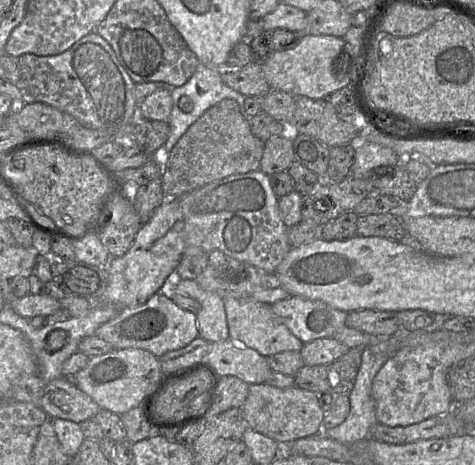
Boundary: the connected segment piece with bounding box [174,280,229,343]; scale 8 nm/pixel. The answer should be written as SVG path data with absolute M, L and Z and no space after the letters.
M176 280L174 292L200 303L196 313L200 337L211 343L229 339L225 306L218 294L204 290L195 280Z

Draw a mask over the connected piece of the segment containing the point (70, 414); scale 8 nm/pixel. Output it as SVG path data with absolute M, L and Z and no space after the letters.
M65 377L46 383L40 394L40 407L50 419L65 419L82 423L94 418L100 406Z

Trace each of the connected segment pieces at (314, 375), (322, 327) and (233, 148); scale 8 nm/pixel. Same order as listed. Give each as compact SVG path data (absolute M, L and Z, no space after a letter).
M350 349L329 364L302 366L295 375L295 385L314 393L348 395L359 371L362 349Z
M289 296L271 305L273 312L286 327L304 344L319 338L331 338L337 331L346 326L348 313L335 309L328 304L310 300L301 296Z
M224 99L206 110L169 152L161 175L165 199L178 199L233 174L256 171L260 167L263 150L264 142L252 134L249 118L241 114L235 101Z

